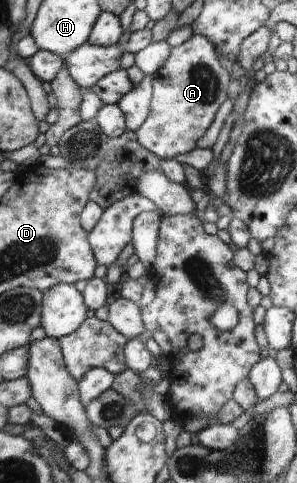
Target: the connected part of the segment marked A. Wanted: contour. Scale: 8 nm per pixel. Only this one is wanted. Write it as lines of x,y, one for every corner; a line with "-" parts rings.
194,35
184,39
177,45
172,45
167,61
152,75
152,98
150,101
149,117
135,132
138,141
147,151
154,153
160,160
163,157
177,157
183,153
189,153
195,149
195,143
205,135
207,127
211,125
217,107
227,97
227,85
229,85
229,73
221,67
219,55
211,41
203,35

